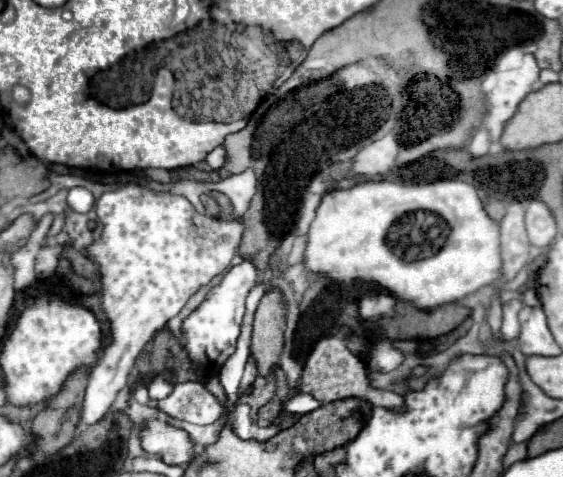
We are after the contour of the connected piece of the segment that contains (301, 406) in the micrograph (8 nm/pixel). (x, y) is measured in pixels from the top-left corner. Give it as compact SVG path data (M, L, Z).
M300 394L300 396L290 396L288 400L282 402L282 410L292 412L292 414L308 414L320 406L318 400L314 400L310 394Z

